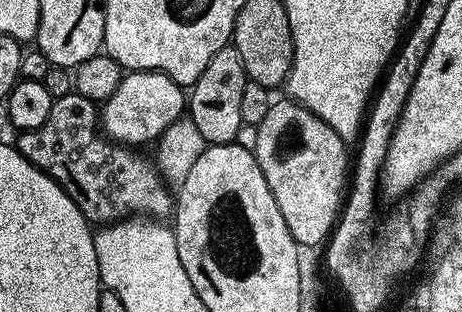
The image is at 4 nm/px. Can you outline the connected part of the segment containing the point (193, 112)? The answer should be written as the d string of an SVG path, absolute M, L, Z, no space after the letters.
M234 45L220 48L212 60L208 60L208 68L200 72L188 90L188 117L195 122L196 128L207 144L219 146L225 142L233 142L243 124L240 116L240 99L247 84L246 69L240 60L240 52Z

